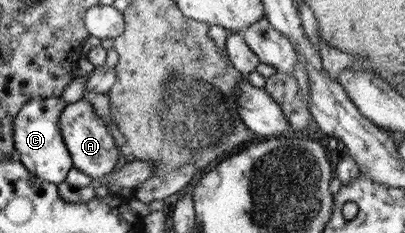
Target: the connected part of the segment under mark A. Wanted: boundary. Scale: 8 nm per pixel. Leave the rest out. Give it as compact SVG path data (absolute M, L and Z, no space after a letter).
M82 98L74 103L65 104L65 108L59 114L57 125L59 125L63 144L69 151L73 168L96 182L99 182L101 177L105 177L112 170L119 152L113 144L113 138L109 134L107 125L93 111L87 100Z

